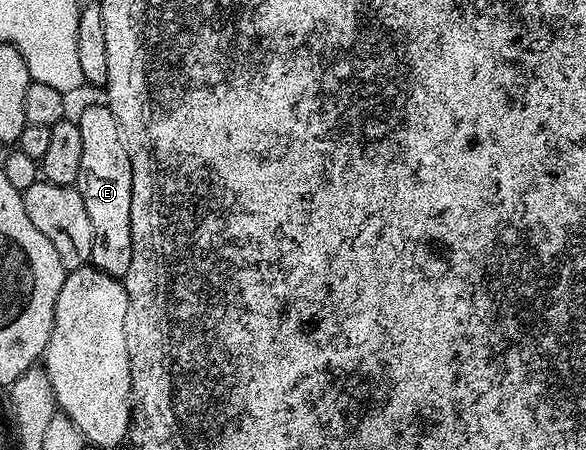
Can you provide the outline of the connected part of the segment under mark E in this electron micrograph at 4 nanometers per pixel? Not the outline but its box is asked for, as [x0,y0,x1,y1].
[75,104,133,278]

